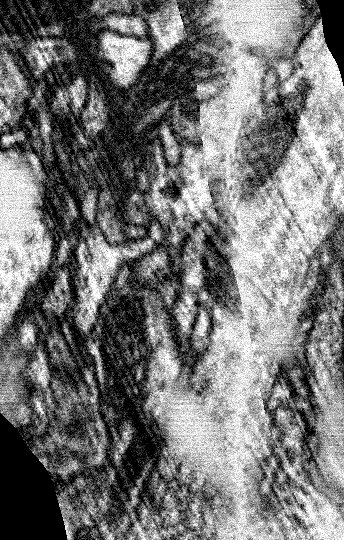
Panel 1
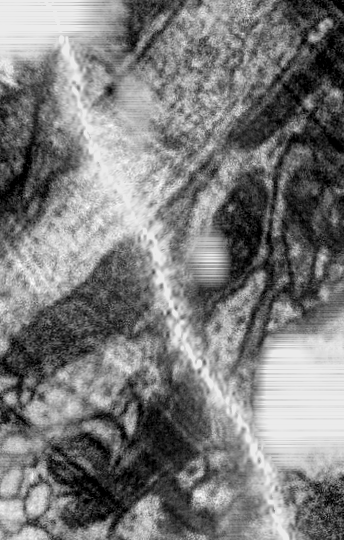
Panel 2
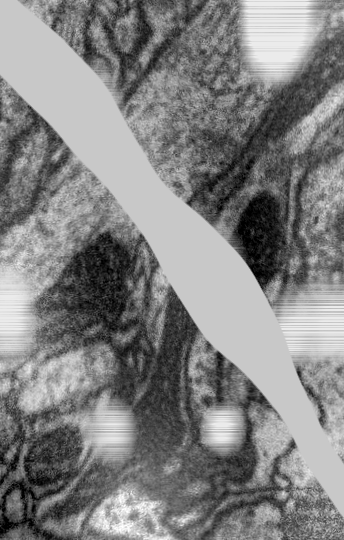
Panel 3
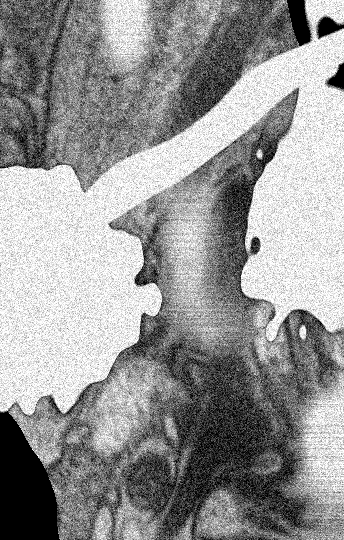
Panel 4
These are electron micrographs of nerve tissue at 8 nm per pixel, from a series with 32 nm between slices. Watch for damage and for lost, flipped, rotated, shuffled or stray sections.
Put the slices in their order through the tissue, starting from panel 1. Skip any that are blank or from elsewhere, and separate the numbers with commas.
1, 2, 4, 3

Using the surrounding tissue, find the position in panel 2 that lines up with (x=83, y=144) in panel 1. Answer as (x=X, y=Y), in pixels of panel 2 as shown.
(x=211, y=450)

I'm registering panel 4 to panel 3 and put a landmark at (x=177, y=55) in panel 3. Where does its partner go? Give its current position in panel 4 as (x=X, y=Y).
(x=65, y=65)

